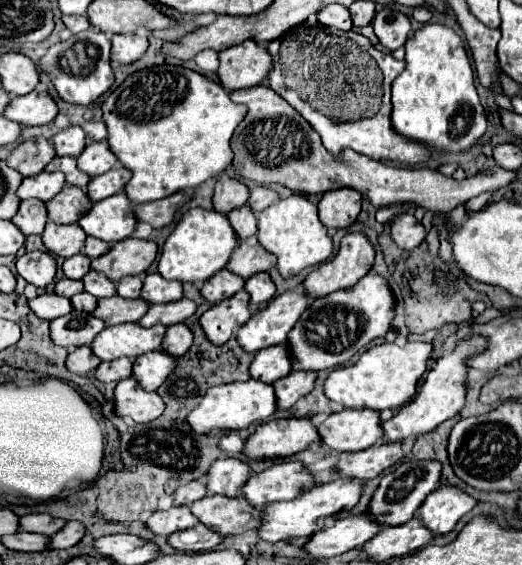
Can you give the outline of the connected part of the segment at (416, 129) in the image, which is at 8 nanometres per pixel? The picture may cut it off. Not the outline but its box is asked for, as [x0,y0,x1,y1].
[391,24,487,152]

